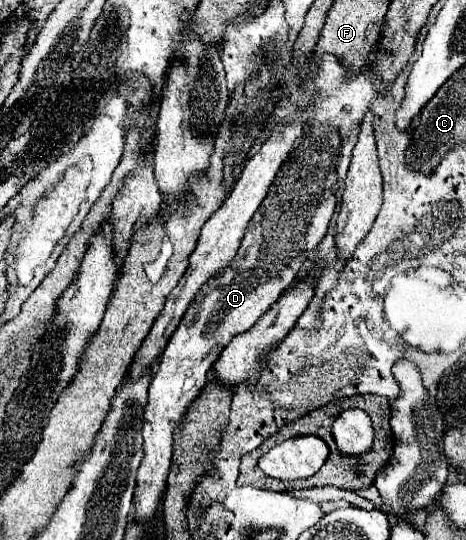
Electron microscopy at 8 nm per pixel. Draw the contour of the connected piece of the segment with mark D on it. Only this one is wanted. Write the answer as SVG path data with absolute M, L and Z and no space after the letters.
M319 126L297 138L287 160L281 164L261 208L251 218L233 262L211 280L197 296L179 328L173 332L159 368L149 386L149 400L143 414L143 460L137 470L133 494L133 520L147 524L157 518L157 510L167 490L175 428L187 416L189 406L207 384L207 372L217 362L221 350L233 336L249 330L263 312L283 294L303 270L303 264L323 240L335 210L337 156L341 138L335 128Z

